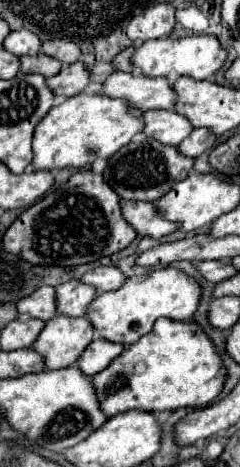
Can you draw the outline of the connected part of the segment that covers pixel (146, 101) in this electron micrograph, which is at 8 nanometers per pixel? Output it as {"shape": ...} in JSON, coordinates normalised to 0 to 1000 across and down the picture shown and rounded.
{"shape":[[[513,152],[463,156],[413,203],[521,212],[563,233],[721,233],[729,195],[696,169],[621,169],[604,161],[546,161]]]}

